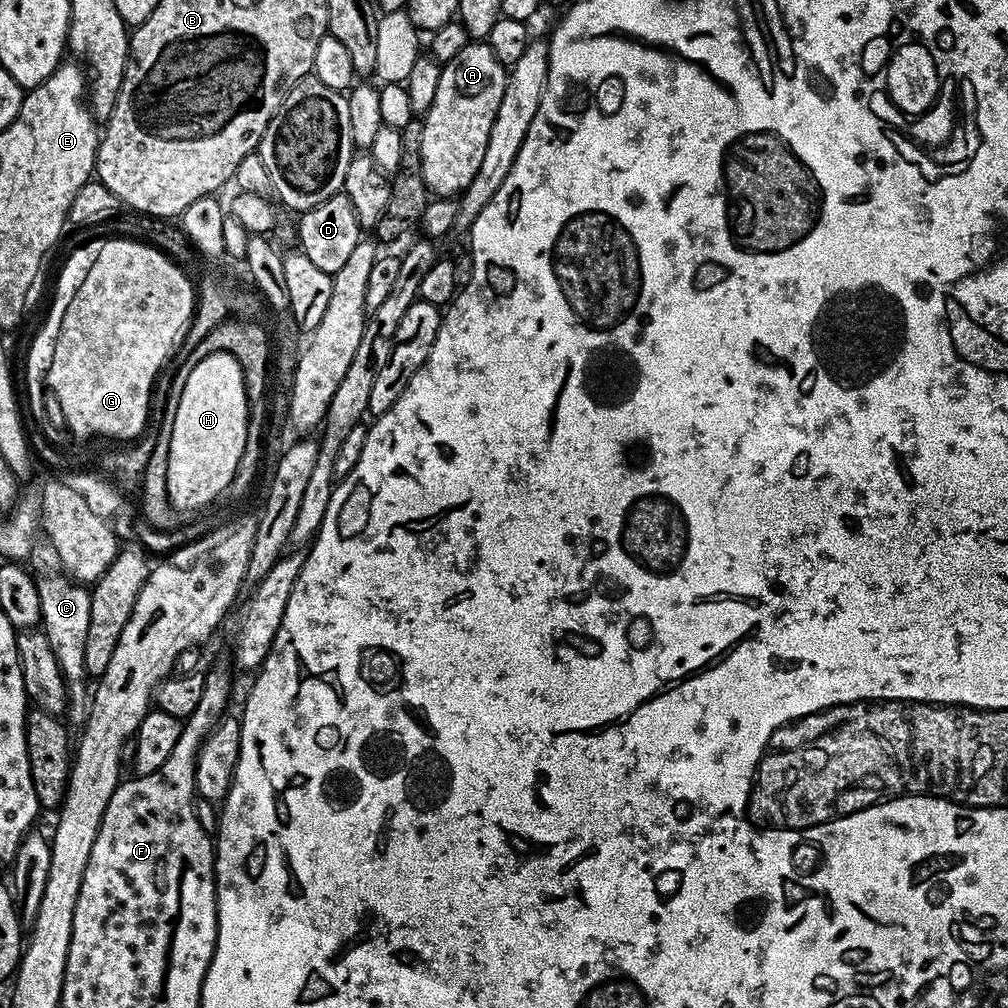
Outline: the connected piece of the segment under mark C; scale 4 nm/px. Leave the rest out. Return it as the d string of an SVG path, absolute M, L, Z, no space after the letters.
M63 571L48 572L36 580L38 602L40 603L39 627L50 638L54 656L68 683L67 715L72 715L76 726L83 725L90 703L90 688L84 685L89 675L86 670L86 633L90 630L91 591L85 585L75 581Z

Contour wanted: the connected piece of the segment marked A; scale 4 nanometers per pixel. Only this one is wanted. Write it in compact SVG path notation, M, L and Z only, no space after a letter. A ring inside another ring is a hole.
M469 42L441 67L438 94L434 94L430 110L422 116L421 170L429 193L440 198L452 198L470 186L474 174L478 174L478 166L482 166L482 157L486 155L490 126L494 126L494 114L498 114L498 102L502 102L507 81L505 65L501 64L487 42Z

